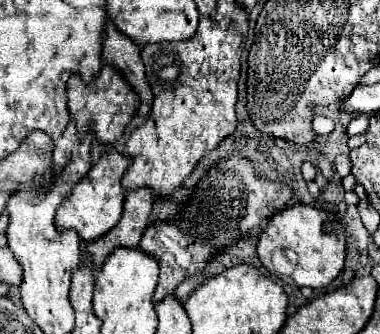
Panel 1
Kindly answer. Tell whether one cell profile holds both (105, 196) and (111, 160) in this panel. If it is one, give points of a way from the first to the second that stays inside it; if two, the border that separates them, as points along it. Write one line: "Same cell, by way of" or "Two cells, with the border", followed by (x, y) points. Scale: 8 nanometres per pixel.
Same cell, by way of (102, 193), (116, 174)

